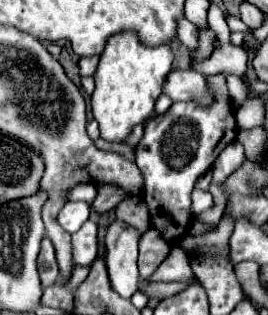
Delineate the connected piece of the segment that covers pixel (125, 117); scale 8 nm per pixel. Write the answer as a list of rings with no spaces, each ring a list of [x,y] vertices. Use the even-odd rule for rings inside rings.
[[[133,31],[113,35],[99,59],[95,73],[95,91],[91,97],[91,113],[99,123],[105,141],[123,143],[135,125],[145,123],[155,113],[155,101],[161,95],[165,77],[171,71],[173,53],[169,45],[145,47]]]

